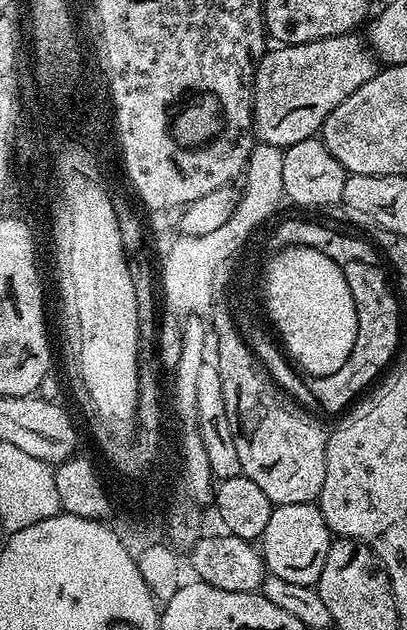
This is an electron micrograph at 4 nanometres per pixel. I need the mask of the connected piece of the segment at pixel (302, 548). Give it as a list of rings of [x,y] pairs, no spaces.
[[[315,503],[281,504],[273,507],[270,522],[266,522],[262,537],[264,567],[271,575],[286,578],[286,582],[315,585],[322,574],[322,566],[333,539]]]

